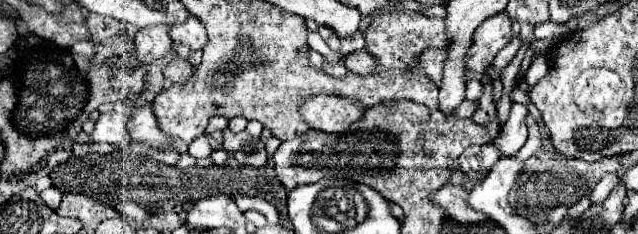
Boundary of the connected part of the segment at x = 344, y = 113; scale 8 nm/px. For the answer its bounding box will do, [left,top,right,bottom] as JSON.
[300,94,364,132]

